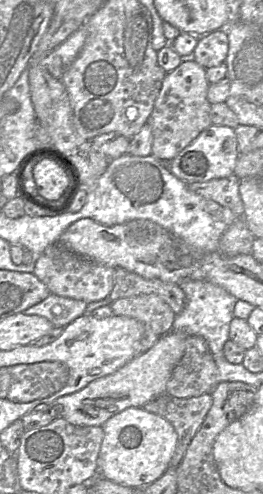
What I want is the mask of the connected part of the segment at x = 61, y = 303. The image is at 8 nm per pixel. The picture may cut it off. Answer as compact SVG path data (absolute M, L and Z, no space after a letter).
M50 294L46 299L29 307L23 313L29 316L37 315L45 317L54 327L65 328L76 318L85 313L91 314L95 309L103 306L111 306L112 303L109 297L87 304L82 300Z

